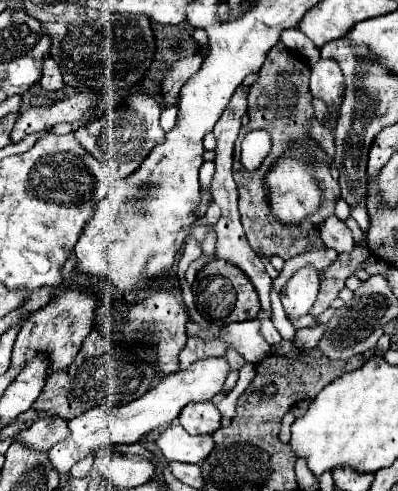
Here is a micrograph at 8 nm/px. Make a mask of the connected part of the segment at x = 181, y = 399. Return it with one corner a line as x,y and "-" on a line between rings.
225,356
197,360
189,368
165,376
155,388
151,388
147,394
143,394
141,398
137,398
125,406
117,406
117,408
99,406
99,408
87,410
85,414
69,420
71,434
65,440
57,442
49,450
49,458
55,466
55,470
69,474
69,470
75,462
79,462
89,452
99,450
105,444
135,444
143,434
147,434
153,428
159,432
165,430
189,402
207,402
215,394
219,394
229,370
231,368
229,368
229,362

